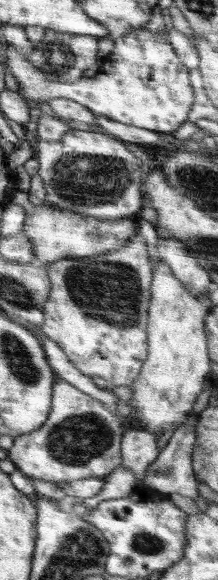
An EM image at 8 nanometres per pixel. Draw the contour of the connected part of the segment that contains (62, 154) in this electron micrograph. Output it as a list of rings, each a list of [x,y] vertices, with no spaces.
[[[70,129],[60,141],[40,140],[38,174],[42,177],[46,203],[99,219],[137,217],[141,210],[141,160],[118,139],[104,133]]]

